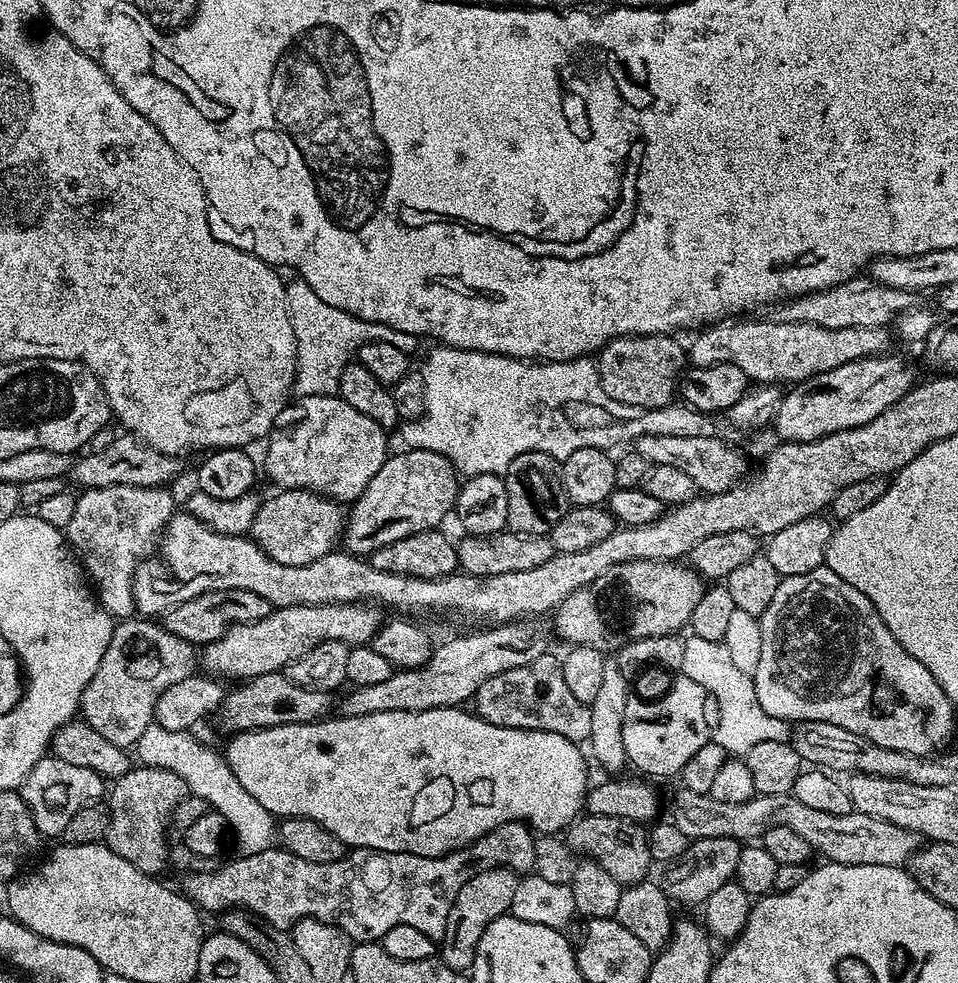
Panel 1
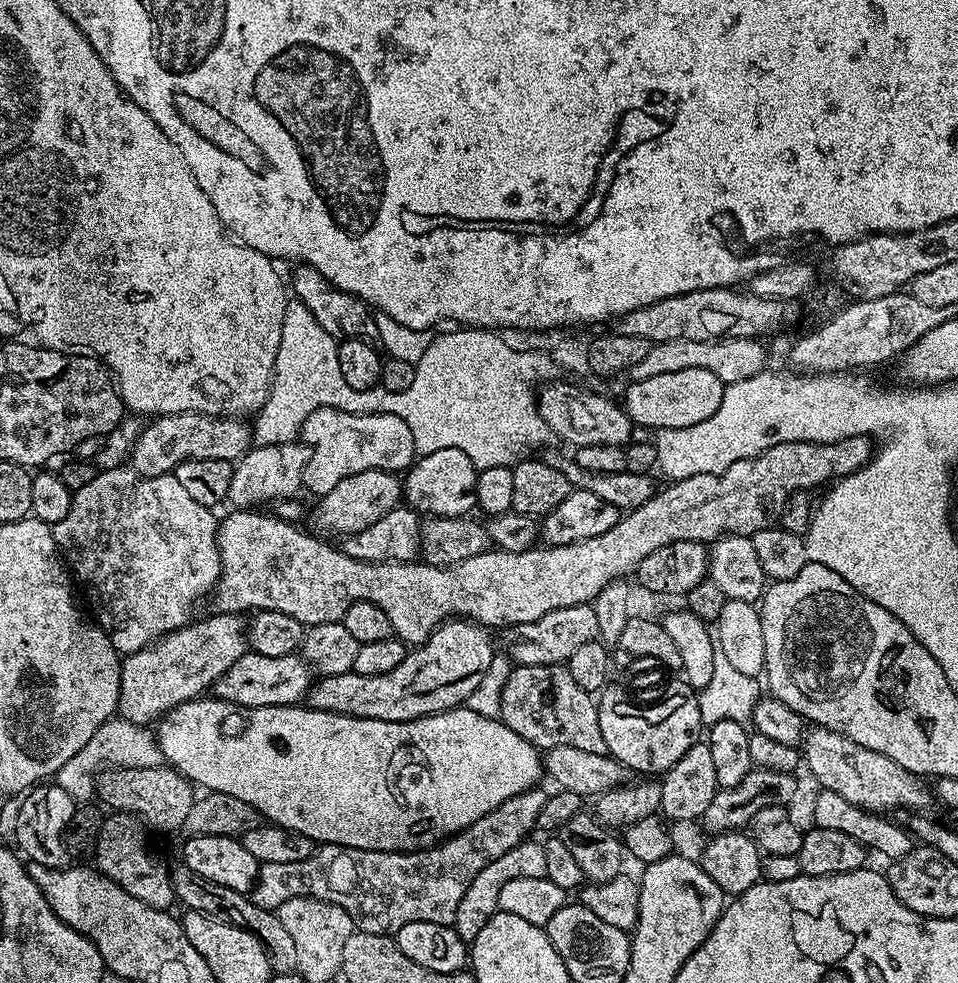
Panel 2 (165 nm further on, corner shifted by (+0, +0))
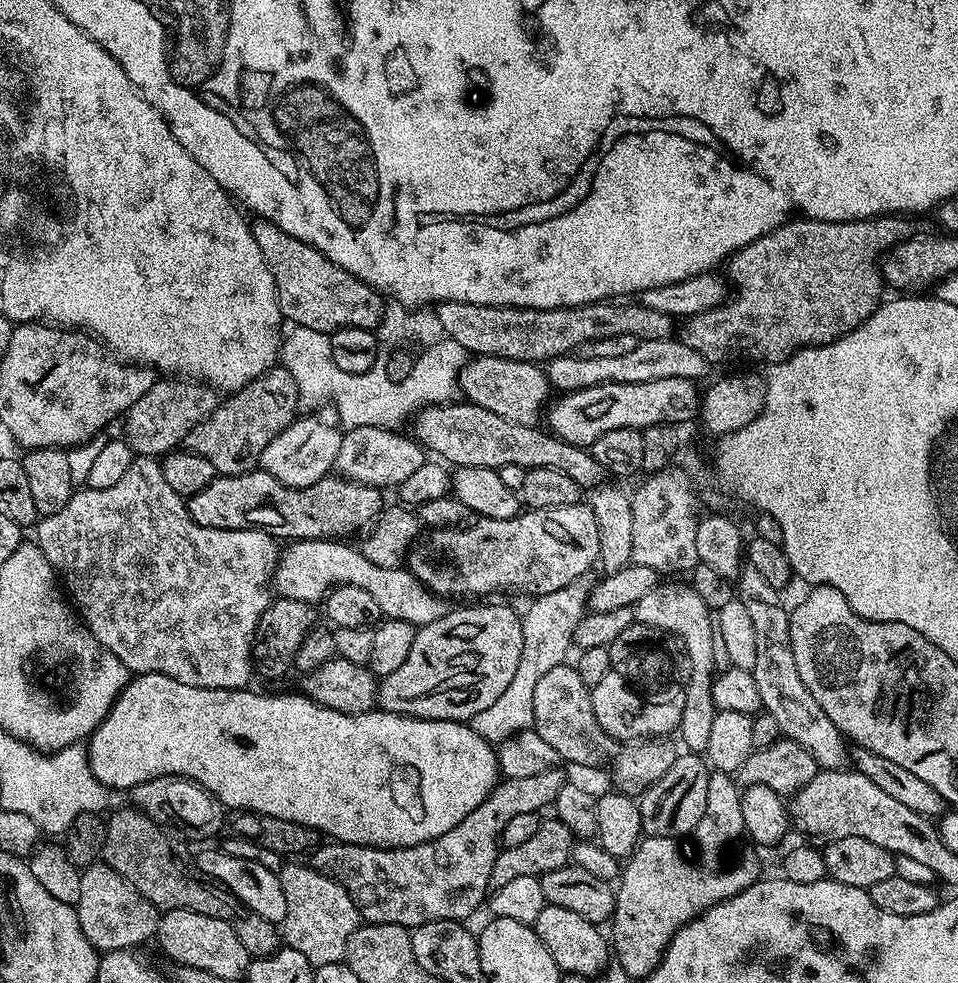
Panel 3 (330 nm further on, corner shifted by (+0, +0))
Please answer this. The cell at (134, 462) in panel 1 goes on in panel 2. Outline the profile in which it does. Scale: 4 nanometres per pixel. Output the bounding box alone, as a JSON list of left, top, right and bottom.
[130,412,253,477]

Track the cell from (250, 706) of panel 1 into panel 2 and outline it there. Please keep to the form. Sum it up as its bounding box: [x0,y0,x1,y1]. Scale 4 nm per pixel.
[307,618,494,722]

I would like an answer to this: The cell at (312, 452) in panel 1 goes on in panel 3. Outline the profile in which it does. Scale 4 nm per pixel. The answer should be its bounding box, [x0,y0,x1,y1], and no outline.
[335,426,426,490]

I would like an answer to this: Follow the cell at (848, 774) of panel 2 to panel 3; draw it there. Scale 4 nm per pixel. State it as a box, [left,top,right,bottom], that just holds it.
[734,566,850,770]

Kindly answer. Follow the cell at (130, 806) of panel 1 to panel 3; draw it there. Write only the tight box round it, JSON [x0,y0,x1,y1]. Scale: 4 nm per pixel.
[74,862,162,954]

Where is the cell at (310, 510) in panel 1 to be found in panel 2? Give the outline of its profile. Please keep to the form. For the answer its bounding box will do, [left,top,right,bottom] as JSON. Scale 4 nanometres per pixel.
[312,470,402,538]

